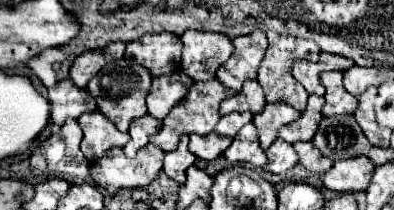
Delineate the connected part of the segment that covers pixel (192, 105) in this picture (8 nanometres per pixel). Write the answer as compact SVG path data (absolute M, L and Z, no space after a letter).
M216 78L206 80L206 82L194 82L192 88L188 90L188 96L182 100L182 104L176 104L170 110L170 114L162 120L164 122L162 130L156 136L152 136L150 142L156 144L158 148L162 148L164 152L168 152L168 150L174 150L178 146L182 134L192 134L192 132L196 132L196 134L208 134L208 132L212 132L214 126L216 126L216 122L218 122L218 118L220 118L220 114L218 114L220 102L226 100L226 98L232 98L234 94L236 92L232 92L226 86L222 86Z

